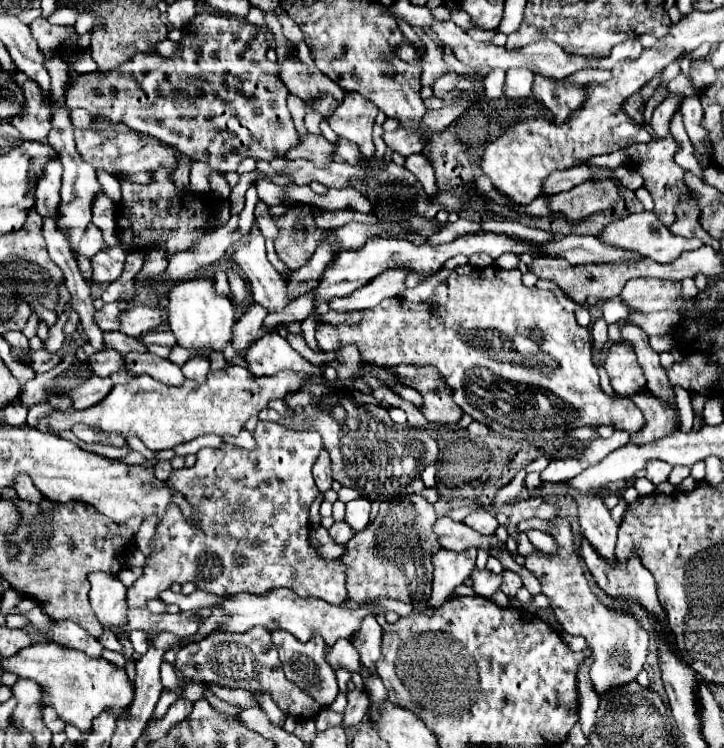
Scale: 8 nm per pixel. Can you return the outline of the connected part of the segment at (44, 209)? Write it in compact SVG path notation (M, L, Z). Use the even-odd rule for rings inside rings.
M50 160L46 166L46 178L42 178L36 188L36 212L42 218L48 218L48 216L56 218L58 216L60 178L62 178L60 160Z

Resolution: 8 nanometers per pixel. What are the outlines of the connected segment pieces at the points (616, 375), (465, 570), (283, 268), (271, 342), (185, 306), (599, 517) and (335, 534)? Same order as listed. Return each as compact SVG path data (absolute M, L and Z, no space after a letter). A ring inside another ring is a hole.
M626 342L612 344L604 366L618 396L634 396L646 386L646 378L642 376L642 368L636 360L634 348Z
M440 548L432 556L434 564L434 584L432 584L432 596L424 604L416 604L414 610L424 612L430 608L440 608L456 586L464 584L464 580L474 570L476 562L476 548L468 548L466 552L450 552Z
M266 241L267 258L274 268L283 276L290 276L291 270L279 259L273 241Z
M276 332L264 334L256 340L242 358L254 376L274 376L280 370L294 370L308 376L322 374L322 366L310 364Z
M196 274L174 284L168 292L166 314L178 344L184 348L204 348L204 356L208 356L210 352L220 352L232 340L234 308L228 296L214 290L212 274Z
M572 496L578 504L578 518L584 538L594 544L598 554L606 560L614 560L614 546L618 524L612 520L610 510L600 496Z
M344 520L336 522L336 524L330 528L330 536L332 536L338 544L346 544L354 534L356 534L356 532L354 532Z

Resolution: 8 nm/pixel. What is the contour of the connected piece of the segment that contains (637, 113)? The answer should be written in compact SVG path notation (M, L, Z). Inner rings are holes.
M640 94L632 96L632 98L624 104L624 112L626 112L630 118L634 118L634 122L642 122L642 112L644 112L644 108L642 108L642 102L640 102Z

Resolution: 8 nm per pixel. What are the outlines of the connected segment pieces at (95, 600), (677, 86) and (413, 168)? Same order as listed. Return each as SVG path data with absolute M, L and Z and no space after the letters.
M92 572L88 576L90 580L90 604L102 624L104 630L112 630L116 635L126 634L125 624L128 621L128 608L126 608L126 586L120 584L120 580L108 572Z
M680 72L672 82L669 82L667 88L670 92L676 92L676 94L680 94L680 96L684 96L684 98L698 94L698 90L694 88L692 80L690 80L684 72Z
M412 154L406 158L406 168L410 172L414 172L414 176L422 182L422 188L428 192L430 198L436 196L438 192L438 186L436 184L435 171L433 166L430 166L430 162L426 160L426 156L422 154Z

